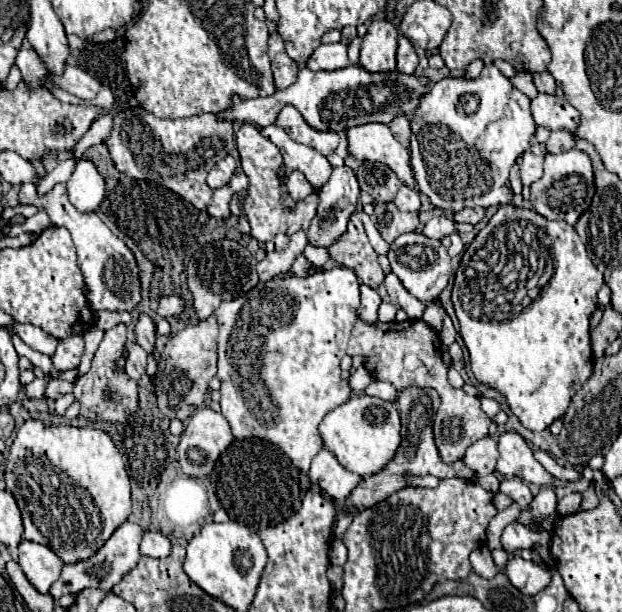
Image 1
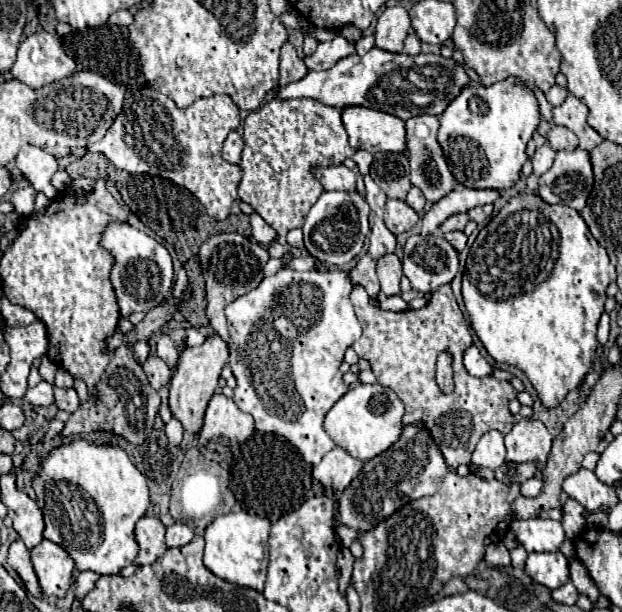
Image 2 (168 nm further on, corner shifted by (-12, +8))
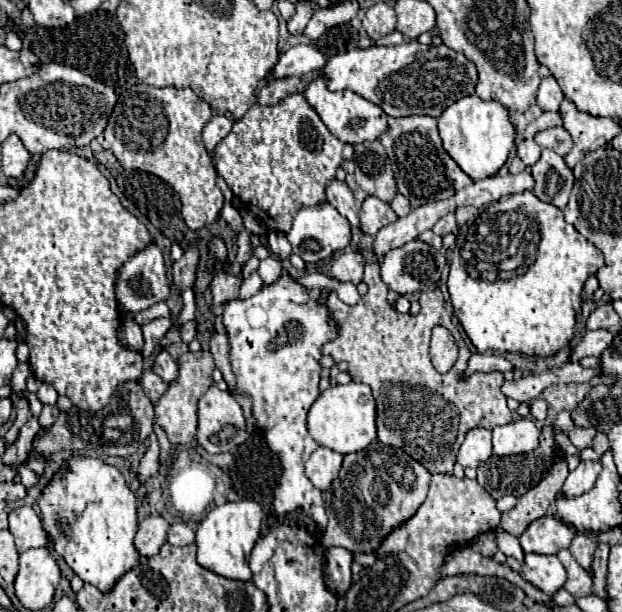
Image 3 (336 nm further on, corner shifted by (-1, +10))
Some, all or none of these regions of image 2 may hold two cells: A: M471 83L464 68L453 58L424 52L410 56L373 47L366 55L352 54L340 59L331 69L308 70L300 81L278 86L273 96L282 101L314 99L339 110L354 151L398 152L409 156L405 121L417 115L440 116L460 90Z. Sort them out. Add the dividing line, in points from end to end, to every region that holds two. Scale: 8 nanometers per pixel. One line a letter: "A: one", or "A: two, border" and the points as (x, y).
A: two, border (340, 111), (346, 106), (366, 106), (394, 114), (404, 121)

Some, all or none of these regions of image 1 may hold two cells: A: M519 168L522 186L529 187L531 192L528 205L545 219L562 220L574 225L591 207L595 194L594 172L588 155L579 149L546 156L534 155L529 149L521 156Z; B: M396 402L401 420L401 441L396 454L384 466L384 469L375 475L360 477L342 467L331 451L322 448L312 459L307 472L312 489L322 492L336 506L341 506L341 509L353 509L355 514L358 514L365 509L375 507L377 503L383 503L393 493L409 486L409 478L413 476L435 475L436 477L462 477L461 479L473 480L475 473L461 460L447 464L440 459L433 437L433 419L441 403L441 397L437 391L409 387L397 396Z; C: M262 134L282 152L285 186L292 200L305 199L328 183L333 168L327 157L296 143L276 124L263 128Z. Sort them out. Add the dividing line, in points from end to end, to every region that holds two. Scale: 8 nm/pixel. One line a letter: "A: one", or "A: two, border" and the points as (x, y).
A: two, border (545, 156), (542, 161), (542, 174), (528, 186)
B: two, border (362, 477), (343, 500), (341, 506)
C: two, border (286, 180), (294, 170), (299, 170), (316, 190)

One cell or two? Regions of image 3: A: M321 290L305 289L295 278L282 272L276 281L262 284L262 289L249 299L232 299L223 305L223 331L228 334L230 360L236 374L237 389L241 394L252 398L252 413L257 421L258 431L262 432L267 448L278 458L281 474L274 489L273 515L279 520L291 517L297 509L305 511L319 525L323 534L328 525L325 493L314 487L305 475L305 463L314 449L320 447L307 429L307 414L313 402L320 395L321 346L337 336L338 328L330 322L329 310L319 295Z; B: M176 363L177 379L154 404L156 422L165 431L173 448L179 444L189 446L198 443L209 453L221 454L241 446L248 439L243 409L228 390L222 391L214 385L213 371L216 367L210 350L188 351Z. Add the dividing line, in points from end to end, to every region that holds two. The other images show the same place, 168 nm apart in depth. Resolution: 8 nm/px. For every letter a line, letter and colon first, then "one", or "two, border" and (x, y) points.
A: one
B: two, border (213, 385), (197, 402), (195, 442)

